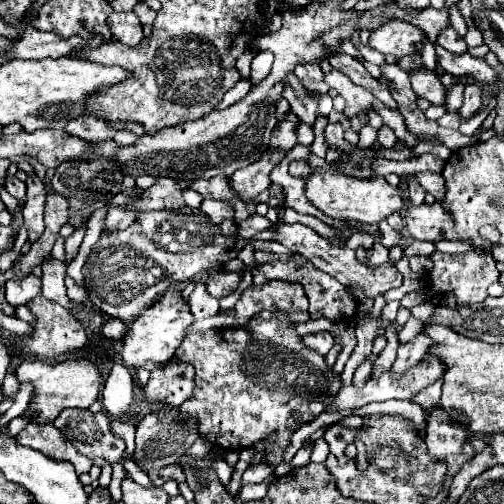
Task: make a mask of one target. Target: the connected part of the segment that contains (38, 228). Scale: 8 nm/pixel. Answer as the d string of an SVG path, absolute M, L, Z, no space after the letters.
M40 178L26 180L26 204L24 204L24 226L28 230L28 242L34 244L44 234L44 202L46 186Z

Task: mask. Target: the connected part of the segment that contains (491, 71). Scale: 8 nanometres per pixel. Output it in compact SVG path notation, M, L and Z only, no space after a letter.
M436 44L436 54L438 54L438 64L456 78L466 78L468 82L480 82L480 84L500 82L496 68L490 66L486 58L474 58L468 52L452 54L442 50L438 44Z

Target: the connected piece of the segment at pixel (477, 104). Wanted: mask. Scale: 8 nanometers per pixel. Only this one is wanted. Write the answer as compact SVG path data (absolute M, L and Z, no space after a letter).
M476 84L466 86L466 90L464 90L464 104L460 108L460 116L462 118L470 118L480 108L482 108L482 92L480 92L480 88Z

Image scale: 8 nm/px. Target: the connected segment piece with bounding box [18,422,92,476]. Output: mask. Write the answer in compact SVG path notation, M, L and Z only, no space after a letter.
M28 424L20 434L18 434L18 444L26 444L50 458L56 458L56 460L70 460L80 474L88 472L92 468L92 462L82 456L80 452L76 452L76 448L68 442L64 442L64 436L58 428L54 428L52 424L44 424L44 426L38 426L38 424Z

